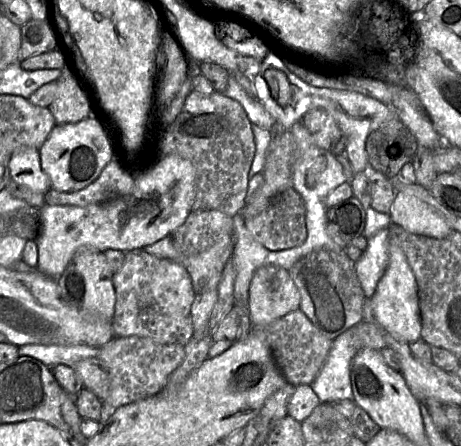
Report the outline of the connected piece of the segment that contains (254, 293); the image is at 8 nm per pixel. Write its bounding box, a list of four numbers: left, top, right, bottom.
[248,265,300,331]

